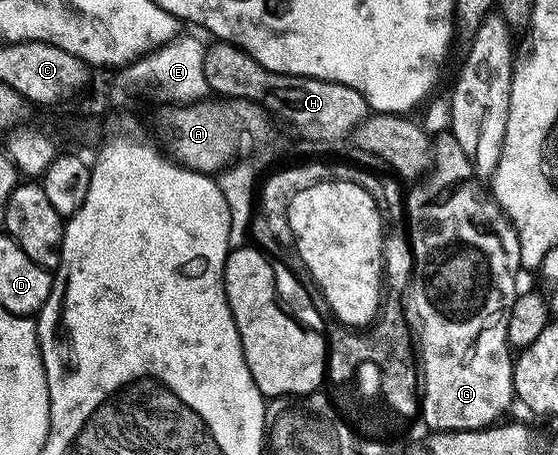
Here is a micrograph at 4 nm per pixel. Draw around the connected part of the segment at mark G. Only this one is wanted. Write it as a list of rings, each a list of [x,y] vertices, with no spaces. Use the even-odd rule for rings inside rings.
[[[472,186],[458,187],[441,202],[427,202],[422,195],[409,193],[406,198],[406,229],[408,241],[412,244],[412,272],[406,298],[410,303],[410,322],[418,343],[422,418],[424,416],[427,429],[432,432],[483,430],[503,419],[508,405],[513,405],[513,362],[470,364],[456,362],[456,358],[460,358],[460,350],[468,350],[468,342],[476,338],[480,326],[488,326],[504,306],[514,304],[518,293],[516,273],[522,270],[516,229],[491,197],[482,198]]]

